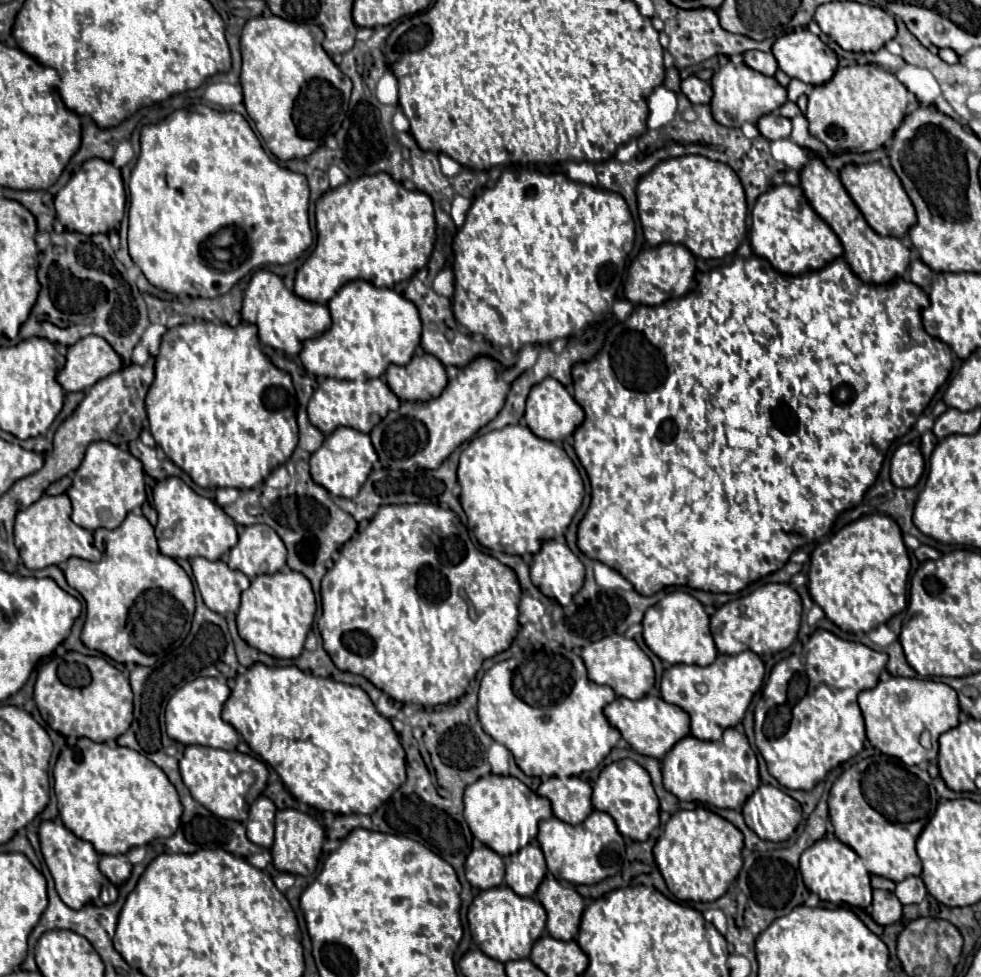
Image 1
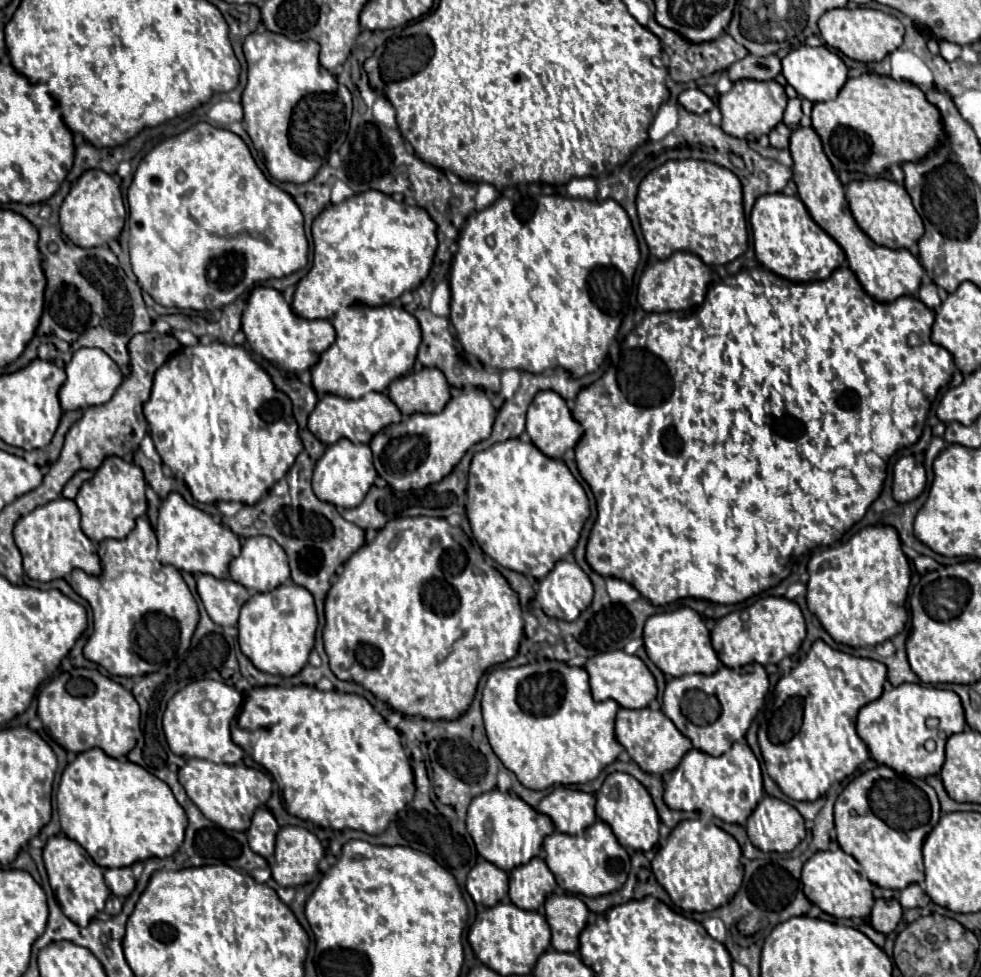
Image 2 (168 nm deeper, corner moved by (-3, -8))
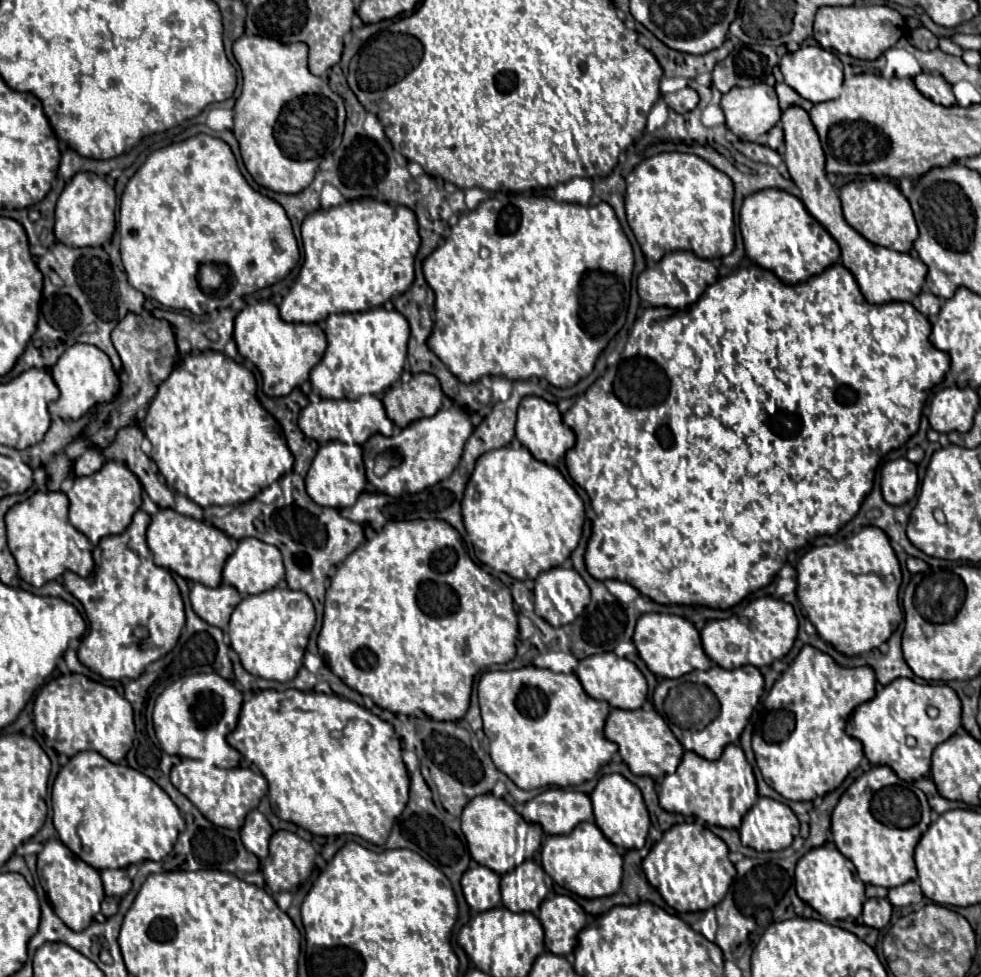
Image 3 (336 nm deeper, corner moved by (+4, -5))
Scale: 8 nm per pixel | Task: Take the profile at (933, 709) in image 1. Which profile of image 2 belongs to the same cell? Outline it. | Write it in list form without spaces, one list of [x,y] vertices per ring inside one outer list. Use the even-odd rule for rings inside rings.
[[[901,684],[889,692],[883,692],[881,698],[869,702],[861,708],[857,716],[857,734],[867,744],[871,758],[877,764],[885,764],[899,774],[927,778],[937,774],[943,766],[943,748],[949,736],[963,732],[965,714],[961,698],[951,690],[941,690],[921,684]],[[927,718],[939,718],[939,726],[929,730],[925,726]],[[925,740],[935,740],[937,748],[933,752],[925,750]]]

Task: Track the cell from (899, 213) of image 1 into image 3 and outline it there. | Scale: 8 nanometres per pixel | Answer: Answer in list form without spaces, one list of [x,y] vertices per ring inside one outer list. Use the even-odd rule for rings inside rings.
[[[876,177],[854,179],[840,189],[840,201],[842,201],[844,219],[870,243],[904,253],[912,249],[912,243],[918,237],[918,227],[908,199],[892,181],[876,179]]]

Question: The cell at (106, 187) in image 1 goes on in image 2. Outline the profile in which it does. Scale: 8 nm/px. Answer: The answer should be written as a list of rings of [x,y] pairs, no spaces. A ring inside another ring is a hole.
[[[87,170],[71,188],[67,198],[61,204],[59,220],[63,234],[81,248],[95,248],[103,246],[109,240],[117,240],[121,234],[121,228],[125,224],[125,206],[123,196],[117,186],[117,182],[105,174],[103,170]]]

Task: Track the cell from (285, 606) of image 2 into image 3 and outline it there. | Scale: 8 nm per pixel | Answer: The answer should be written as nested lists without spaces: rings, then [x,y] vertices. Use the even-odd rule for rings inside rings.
[[[274,587],[258,595],[248,595],[236,605],[230,619],[228,635],[232,649],[238,653],[242,667],[248,673],[286,683],[294,679],[294,675],[302,667],[304,649],[314,623],[314,607],[306,593],[292,591],[288,587]]]

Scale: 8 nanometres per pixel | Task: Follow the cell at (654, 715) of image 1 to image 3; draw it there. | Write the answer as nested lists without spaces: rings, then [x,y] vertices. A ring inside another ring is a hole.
[[[612,709],[606,719],[604,733],[610,741],[614,741],[620,747],[620,755],[622,755],[624,763],[636,775],[648,775],[652,779],[660,779],[668,773],[674,773],[676,765],[680,763],[680,757],[684,753],[684,747],[680,745],[680,741],[668,729],[666,721],[656,711]]]

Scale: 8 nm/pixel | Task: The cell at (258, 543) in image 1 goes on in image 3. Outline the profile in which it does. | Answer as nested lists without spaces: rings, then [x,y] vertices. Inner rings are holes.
[[[246,537],[238,543],[236,551],[228,557],[224,571],[222,571],[222,577],[226,583],[234,585],[240,591],[240,595],[256,595],[256,593],[268,591],[284,579],[282,555],[274,545],[268,545],[256,537]]]

